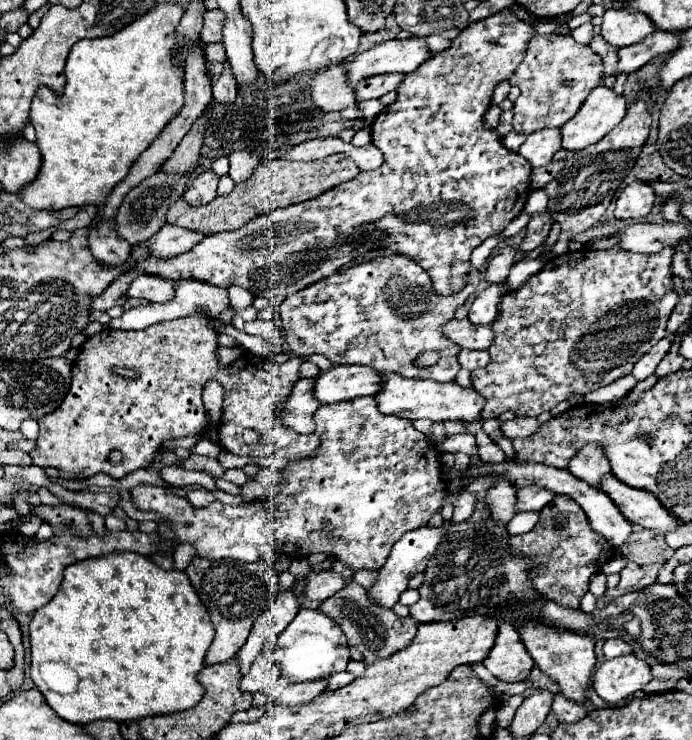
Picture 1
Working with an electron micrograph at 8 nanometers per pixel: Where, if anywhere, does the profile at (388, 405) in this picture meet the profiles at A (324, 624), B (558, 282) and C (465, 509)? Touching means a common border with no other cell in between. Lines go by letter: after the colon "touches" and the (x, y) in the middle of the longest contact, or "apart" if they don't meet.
A: apart
B: touches (478, 392)
C: apart

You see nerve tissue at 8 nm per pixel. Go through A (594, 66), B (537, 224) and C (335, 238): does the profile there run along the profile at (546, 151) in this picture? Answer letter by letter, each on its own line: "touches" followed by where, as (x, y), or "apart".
A: touches (542, 129)
B: apart
C: touches (526, 160)

